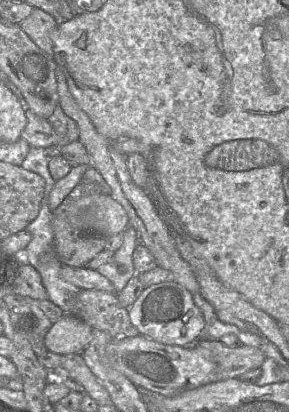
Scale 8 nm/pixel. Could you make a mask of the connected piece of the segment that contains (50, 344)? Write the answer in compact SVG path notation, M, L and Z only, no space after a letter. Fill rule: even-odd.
M65 313L47 332L44 343L48 351L60 355L81 353L92 340L93 328L79 317Z

